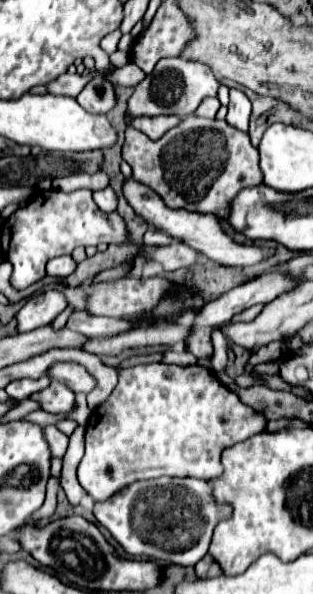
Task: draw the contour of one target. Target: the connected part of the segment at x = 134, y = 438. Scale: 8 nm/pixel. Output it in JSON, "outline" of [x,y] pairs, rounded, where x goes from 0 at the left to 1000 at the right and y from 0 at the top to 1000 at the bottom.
{"outline":[[[476,611],[393,621],[380,628],[380,645],[348,665],[348,672],[316,682],[272,729],[272,769],[252,779],[246,800],[259,820],[304,840],[335,843],[367,833],[380,823],[406,820],[425,810],[502,806],[502,803],[629,803],[629,806],[693,806],[712,796],[706,763],[751,746],[796,739],[847,726],[853,702],[783,682],[757,662],[732,658],[687,631],[642,614],[527,614]]]}

